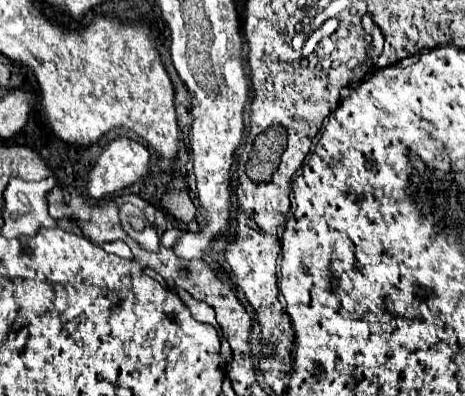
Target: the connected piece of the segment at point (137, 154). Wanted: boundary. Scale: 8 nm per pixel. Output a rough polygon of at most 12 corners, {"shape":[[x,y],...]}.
{"shape":[[127,137],[107,143],[89,171],[99,199],[149,175],[149,151]]}

